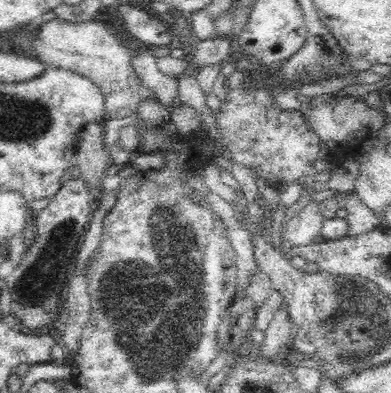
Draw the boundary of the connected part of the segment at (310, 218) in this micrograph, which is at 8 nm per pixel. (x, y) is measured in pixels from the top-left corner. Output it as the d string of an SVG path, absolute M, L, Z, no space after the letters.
M312 202L293 218L284 223L285 237L283 238L287 246L301 247L316 242L315 238L320 235L323 222L326 218L320 215L318 204Z

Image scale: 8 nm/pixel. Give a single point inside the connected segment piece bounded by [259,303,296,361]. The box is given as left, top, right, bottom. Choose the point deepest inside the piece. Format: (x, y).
(278, 335)

